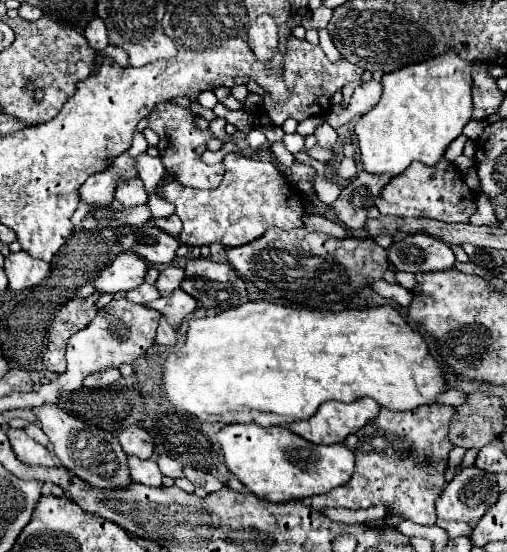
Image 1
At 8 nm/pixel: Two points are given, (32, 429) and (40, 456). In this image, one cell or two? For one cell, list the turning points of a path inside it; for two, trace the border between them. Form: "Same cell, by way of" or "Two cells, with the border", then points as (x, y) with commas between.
Two cells, with the border (23, 429), (31, 439), (45, 447), (49, 447)

